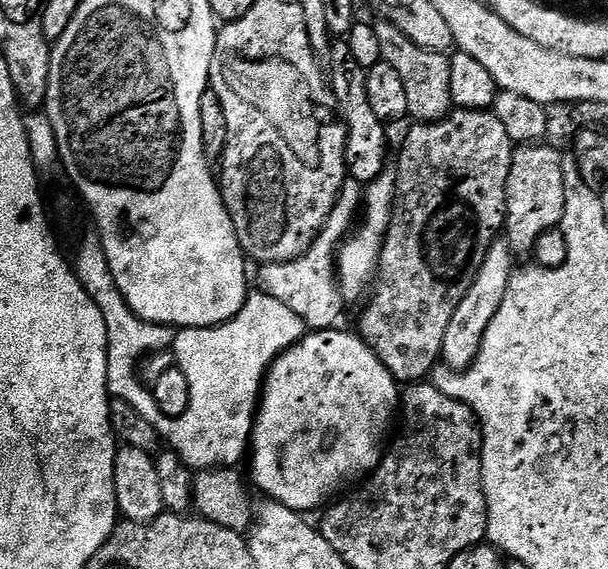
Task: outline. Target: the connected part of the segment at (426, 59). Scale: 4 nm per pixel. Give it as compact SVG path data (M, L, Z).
M386 20L374 23L377 32L377 44L381 47L383 61L387 62L405 83L405 93L409 103L408 115L415 122L440 122L451 113L453 107L453 91L449 85L451 60L446 53L437 50L426 50L421 44L413 44L397 24Z

